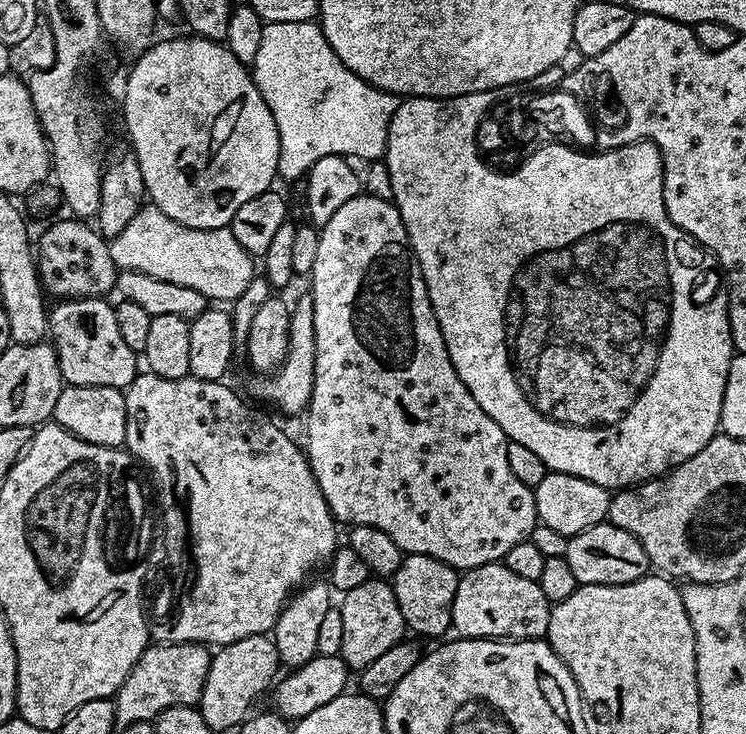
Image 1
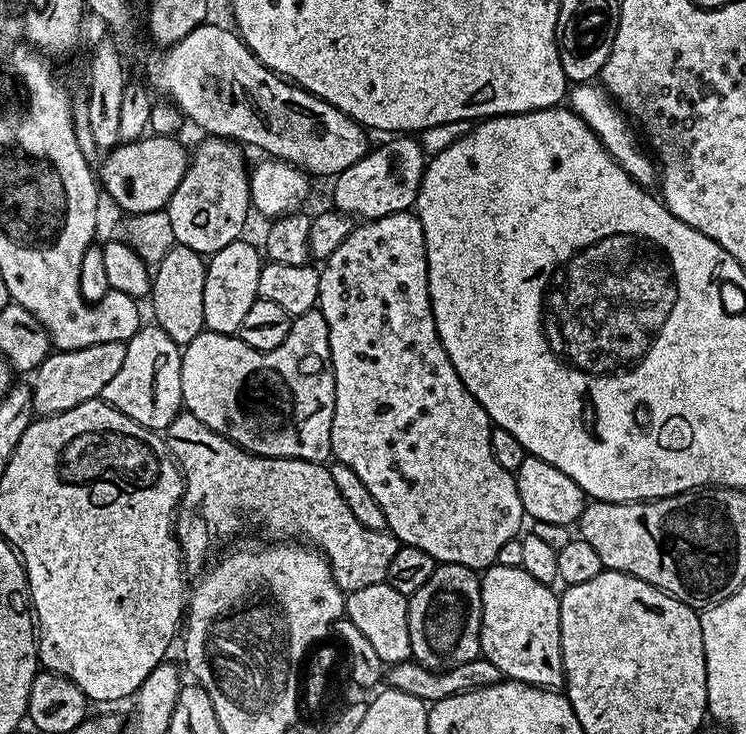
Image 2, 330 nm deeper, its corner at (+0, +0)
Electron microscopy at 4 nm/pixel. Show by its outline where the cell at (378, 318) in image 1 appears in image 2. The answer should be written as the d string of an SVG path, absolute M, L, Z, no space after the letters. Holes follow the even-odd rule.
M406 211L399 212L398 214L390 214L386 218L357 223L345 241L330 254L328 260L323 261L322 267L320 268L320 299L318 301L318 307L321 314L326 318L326 326L330 330L330 354L332 355L332 373L334 374L334 422L330 426L330 442L332 443L332 456L334 457L335 463L350 466L350 470L354 470L354 474L358 474L358 478L362 478L362 483L366 485L366 490L370 490L370 494L374 494L374 502L378 502L378 506L382 506L382 514L386 514L386 522L388 523L387 531L391 532L400 541L401 545L409 544L418 550L426 550L426 554L430 554L441 564L461 564L473 570L483 570L495 564L498 558L498 550L502 550L502 546L506 546L506 542L517 539L519 532L516 531L519 530L520 523L525 523L526 520L524 507L518 498L518 486L516 485L515 475L507 472L502 466L498 466L498 462L492 453L490 438L492 437L493 425L489 421L486 410L474 399L470 394L470 390L466 390L462 378L458 378L458 370L454 370L454 366L450 362L450 358L438 338L438 330L436 329L434 314L432 313L432 303L428 297L428 263L426 262L424 231L422 230L422 222L419 218L411 211Z

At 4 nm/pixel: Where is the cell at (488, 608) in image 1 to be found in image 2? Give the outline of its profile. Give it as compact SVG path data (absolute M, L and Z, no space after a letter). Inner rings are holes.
M495 563L483 569L480 655L498 666L501 677L532 684L535 688L564 687L560 598L551 587L526 574L522 567Z

